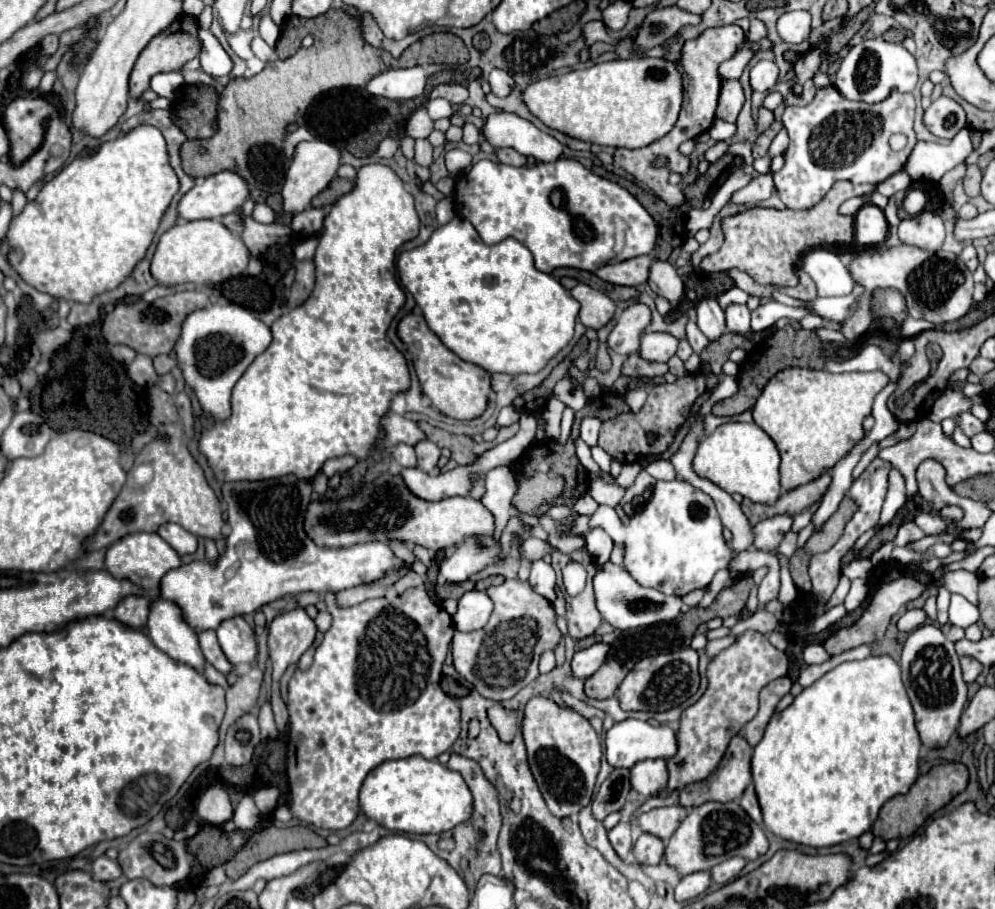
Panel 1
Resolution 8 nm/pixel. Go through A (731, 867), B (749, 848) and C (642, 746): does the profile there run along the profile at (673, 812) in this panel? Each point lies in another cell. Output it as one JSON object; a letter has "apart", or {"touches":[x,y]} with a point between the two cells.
{"A":"apart","B":{"touches":[678,826]},"C":"apart"}

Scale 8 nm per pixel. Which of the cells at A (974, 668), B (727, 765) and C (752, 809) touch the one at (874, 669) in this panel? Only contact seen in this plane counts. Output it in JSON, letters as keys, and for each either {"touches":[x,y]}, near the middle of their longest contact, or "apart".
{"A":"apart","B":{"touches":[750,766]},"C":{"touches":[758,803]}}

